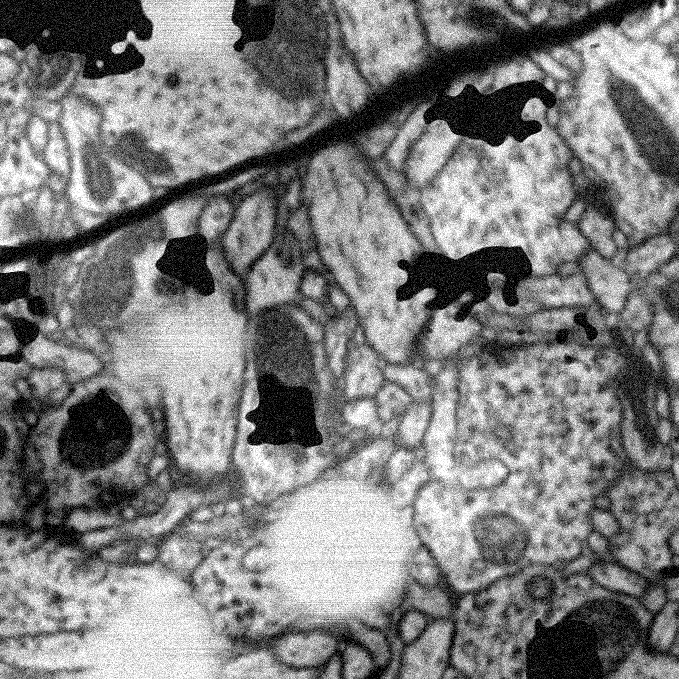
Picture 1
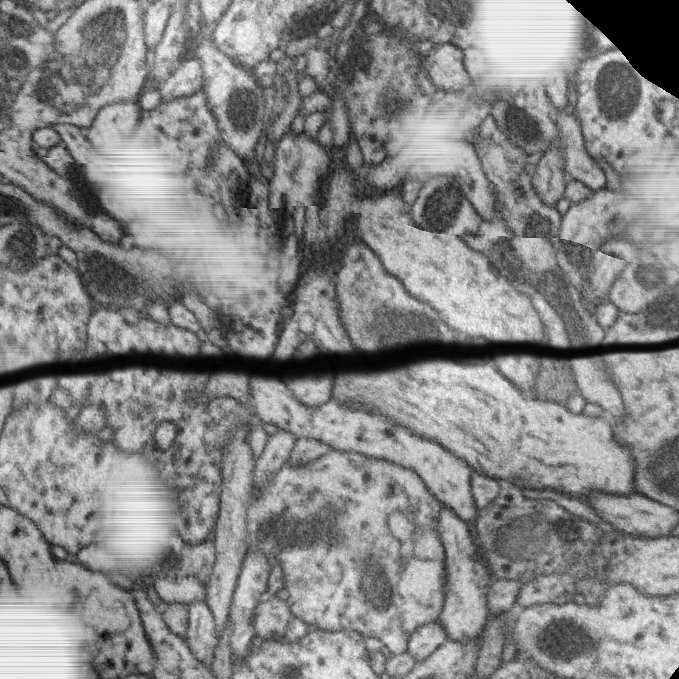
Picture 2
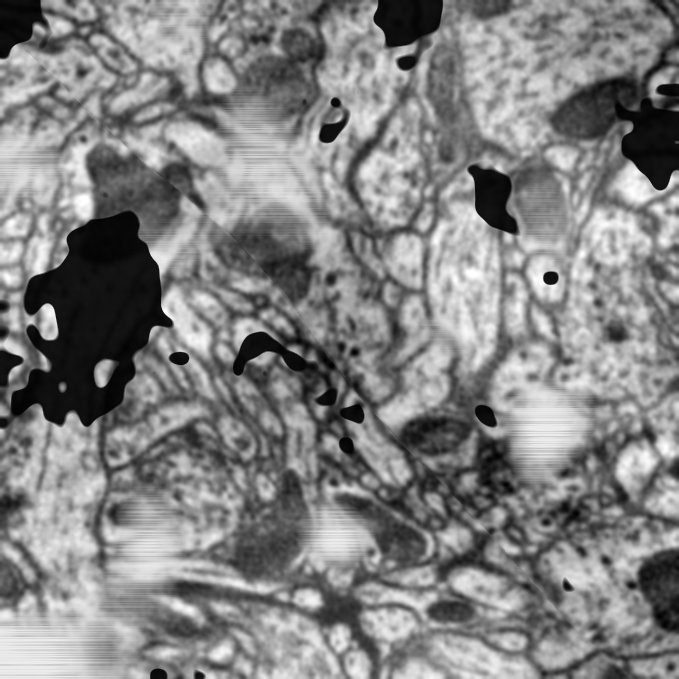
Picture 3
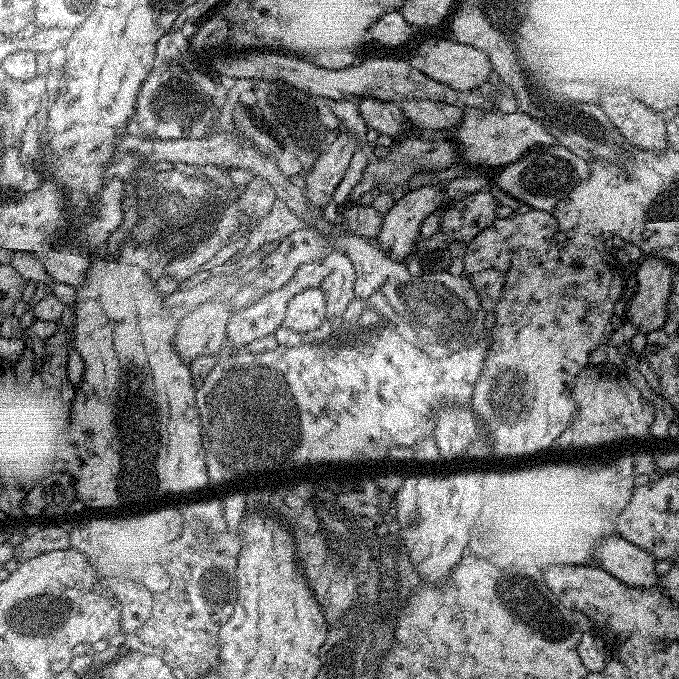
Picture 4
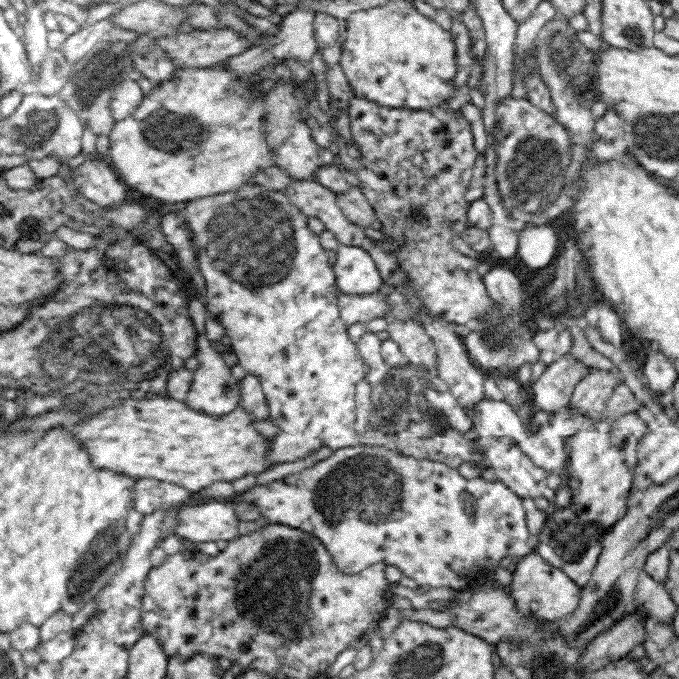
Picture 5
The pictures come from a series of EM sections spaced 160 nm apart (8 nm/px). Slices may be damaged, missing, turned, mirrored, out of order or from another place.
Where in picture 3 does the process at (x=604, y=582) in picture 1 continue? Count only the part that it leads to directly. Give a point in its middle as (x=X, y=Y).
(x=125, y=512)

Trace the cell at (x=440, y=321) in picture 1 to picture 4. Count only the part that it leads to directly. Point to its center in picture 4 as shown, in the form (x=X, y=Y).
(x=306, y=310)

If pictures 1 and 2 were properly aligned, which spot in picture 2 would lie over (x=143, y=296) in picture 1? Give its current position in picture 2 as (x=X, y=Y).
(x=472, y=215)

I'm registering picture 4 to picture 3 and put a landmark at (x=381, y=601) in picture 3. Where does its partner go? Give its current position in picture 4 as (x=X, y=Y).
(x=429, y=86)

